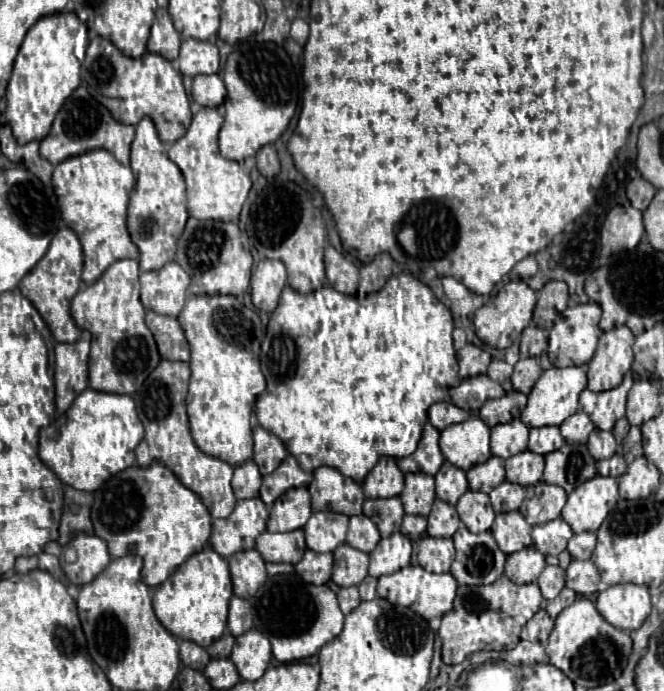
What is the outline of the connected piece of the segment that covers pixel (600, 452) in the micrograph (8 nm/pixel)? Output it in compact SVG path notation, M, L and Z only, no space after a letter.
M595 429L591 435L589 435L589 443L587 443L591 455L599 461L599 459L607 459L611 455L615 455L617 451L617 441L613 437L611 431L601 431L601 429Z

